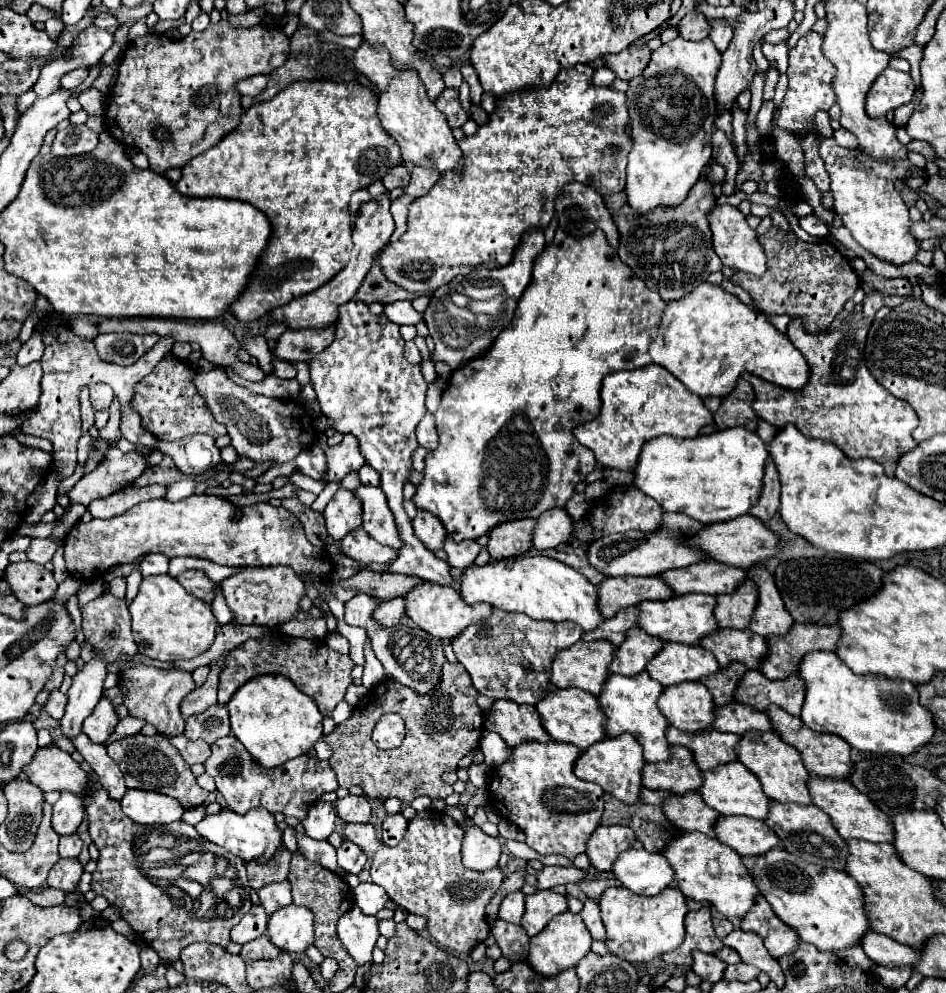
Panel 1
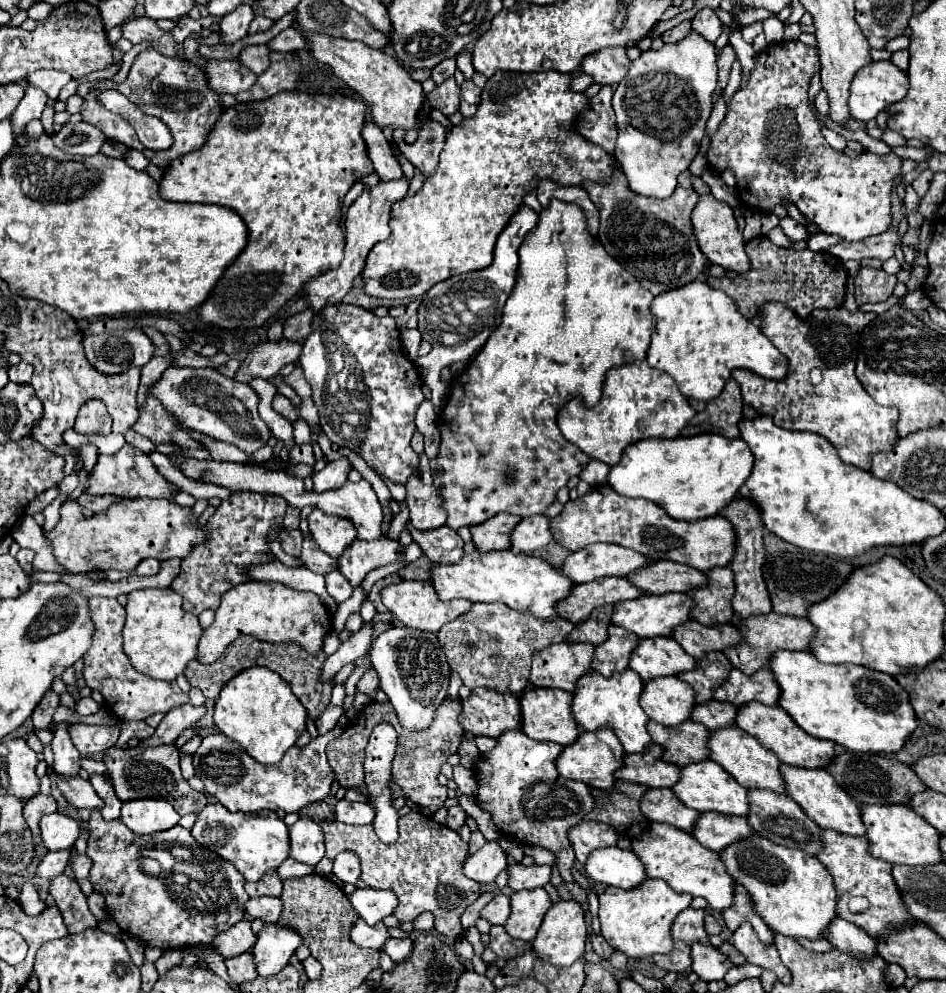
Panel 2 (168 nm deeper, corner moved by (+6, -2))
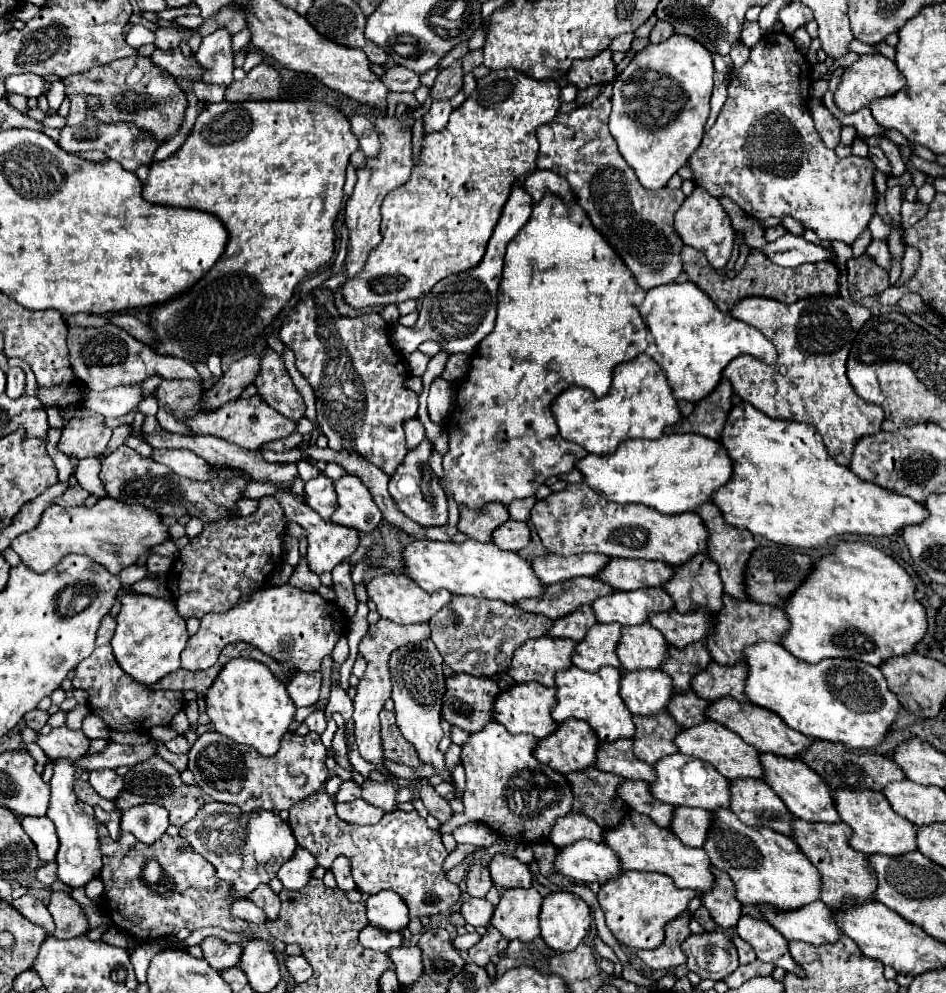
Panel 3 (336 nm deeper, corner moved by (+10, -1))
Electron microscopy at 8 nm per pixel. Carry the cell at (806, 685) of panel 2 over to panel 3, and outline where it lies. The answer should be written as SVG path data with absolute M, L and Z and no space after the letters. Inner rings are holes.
M758 642L750 646L746 650L746 662L750 668L746 686L746 696L750 698L750 702L776 712L790 728L802 732L804 736L828 742L842 742L848 748L876 748L884 742L886 734L890 732L890 726L898 716L898 696L890 692L880 668L870 666L866 662L828 658L820 660L818 664L808 664L774 642Z

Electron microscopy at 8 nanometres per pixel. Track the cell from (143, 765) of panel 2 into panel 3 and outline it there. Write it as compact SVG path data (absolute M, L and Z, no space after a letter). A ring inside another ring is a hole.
M154 754L152 758L140 762L128 770L128 774L124 776L124 788L116 798L116 806L120 810L132 808L132 806L138 806L144 802L164 806L170 812L170 824L184 826L204 806L204 796L202 796L202 790L198 786L184 784L180 780L180 772L174 766L170 766L166 760L162 760L158 754Z

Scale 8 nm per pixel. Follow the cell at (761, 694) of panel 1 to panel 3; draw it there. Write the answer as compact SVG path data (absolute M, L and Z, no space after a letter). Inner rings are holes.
M710 662L710 668L706 672L700 672L692 680L692 690L704 698L704 700L720 700L720 698L736 698L748 700L744 688L746 688L746 678L748 678L748 664L736 664L736 666L722 666L716 662Z

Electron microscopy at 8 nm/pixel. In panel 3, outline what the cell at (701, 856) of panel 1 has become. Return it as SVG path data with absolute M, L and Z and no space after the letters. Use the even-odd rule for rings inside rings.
M630 812L626 820L614 832L604 832L604 842L610 848L616 848L624 870L636 870L636 872L658 872L666 874L674 880L678 888L690 888L696 892L710 892L714 888L714 874L710 870L710 860L704 852L704 848L692 848L686 846L672 830L658 828L648 816L642 816L638 812Z

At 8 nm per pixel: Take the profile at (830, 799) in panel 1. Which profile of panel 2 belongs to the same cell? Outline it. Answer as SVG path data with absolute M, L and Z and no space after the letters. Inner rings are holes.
M782 763L780 775L786 785L786 795L792 797L818 827L834 829L844 835L860 835L862 837L866 833L862 817L860 817L860 807L852 801L852 797L848 797L848 793L844 789L840 789L836 785L834 777L830 777L830 773L826 769L800 769L800 767Z

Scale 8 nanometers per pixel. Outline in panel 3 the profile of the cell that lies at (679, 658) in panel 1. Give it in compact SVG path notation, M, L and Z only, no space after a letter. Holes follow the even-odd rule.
M640 624L634 628L622 628L622 640L616 648L620 664L624 670L656 670L668 660L666 638L650 624Z

